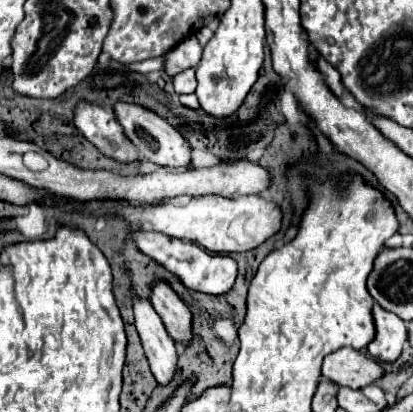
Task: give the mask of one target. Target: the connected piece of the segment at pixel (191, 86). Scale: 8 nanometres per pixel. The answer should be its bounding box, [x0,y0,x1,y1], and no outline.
[173,69,195,95]

